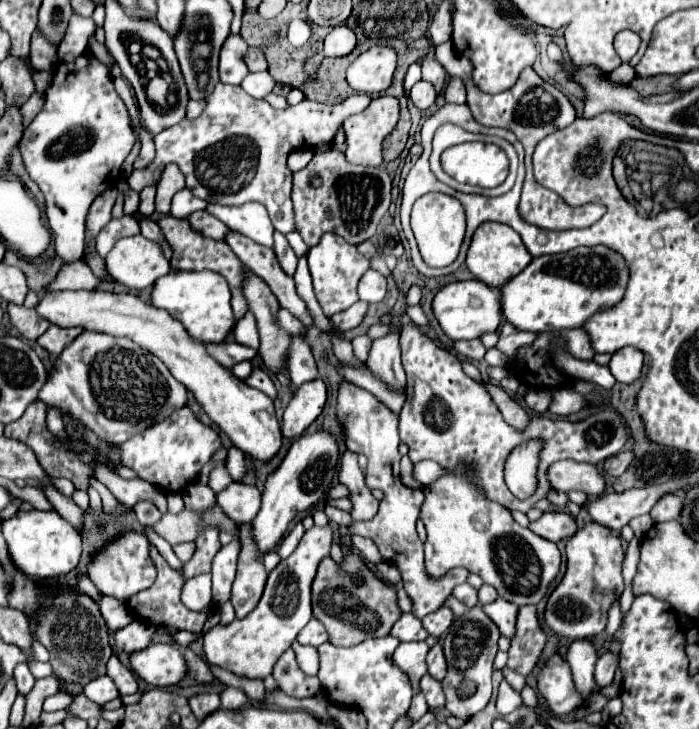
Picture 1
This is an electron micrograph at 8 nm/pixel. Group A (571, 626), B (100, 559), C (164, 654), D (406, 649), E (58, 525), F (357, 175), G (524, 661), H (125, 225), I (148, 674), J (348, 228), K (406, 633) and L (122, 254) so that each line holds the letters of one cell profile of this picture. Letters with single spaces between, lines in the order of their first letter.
A
B
C I
D
E
F J
G
H
K
L

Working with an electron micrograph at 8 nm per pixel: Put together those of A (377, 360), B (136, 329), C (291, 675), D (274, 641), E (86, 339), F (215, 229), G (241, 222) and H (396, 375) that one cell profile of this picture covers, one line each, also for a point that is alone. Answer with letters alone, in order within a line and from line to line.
A H
B
C
D
E
F
G

